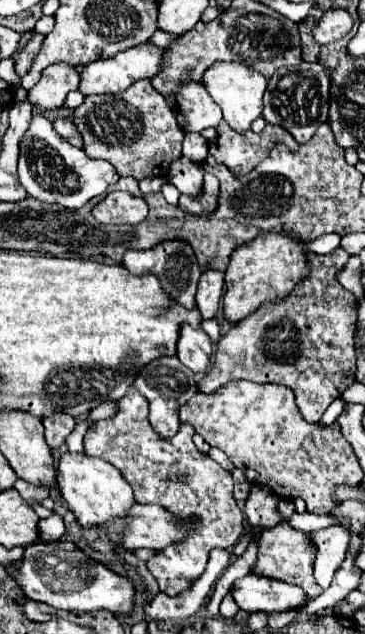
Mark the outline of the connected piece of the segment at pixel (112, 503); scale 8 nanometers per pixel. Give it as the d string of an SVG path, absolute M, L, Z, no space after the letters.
M67 451L59 459L57 489L61 491L63 499L67 501L69 509L73 511L73 515L77 517L77 521L83 527L93 549L103 553L105 557L113 557L113 553L117 553L117 549L105 537L105 533L101 531L101 525L111 521L111 519L127 517L127 511L135 503L133 489L131 489L131 485L127 485L127 481L123 481L123 475L119 473L119 469L115 469L111 463L107 463L103 459L89 457L85 453Z

